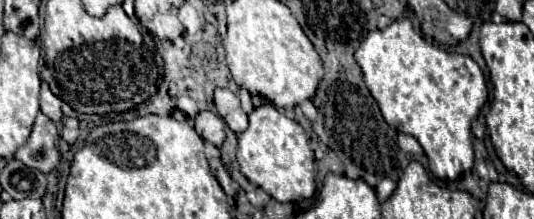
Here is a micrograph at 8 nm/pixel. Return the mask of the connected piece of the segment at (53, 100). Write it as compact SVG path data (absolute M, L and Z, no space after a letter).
M42 83L42 93L40 93L40 111L44 115L48 115L54 123L60 123L62 119L62 109L60 109L62 101L48 89L46 83Z

